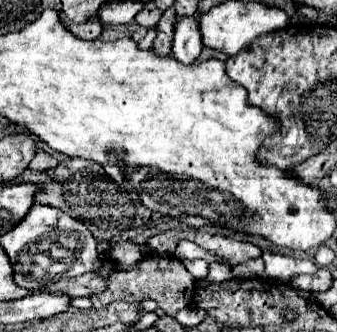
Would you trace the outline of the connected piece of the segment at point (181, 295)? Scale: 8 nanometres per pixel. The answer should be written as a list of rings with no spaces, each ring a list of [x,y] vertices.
[[[146,257],[134,269],[118,267],[110,275],[108,289],[102,295],[92,295],[90,299],[96,309],[102,309],[102,307],[110,305],[112,301],[142,301],[142,299],[150,297],[158,303],[158,307],[166,315],[176,315],[180,309],[188,307],[194,301],[194,293],[196,293],[196,281],[186,271],[186,267],[182,265],[180,259],[176,259],[176,257]]]

